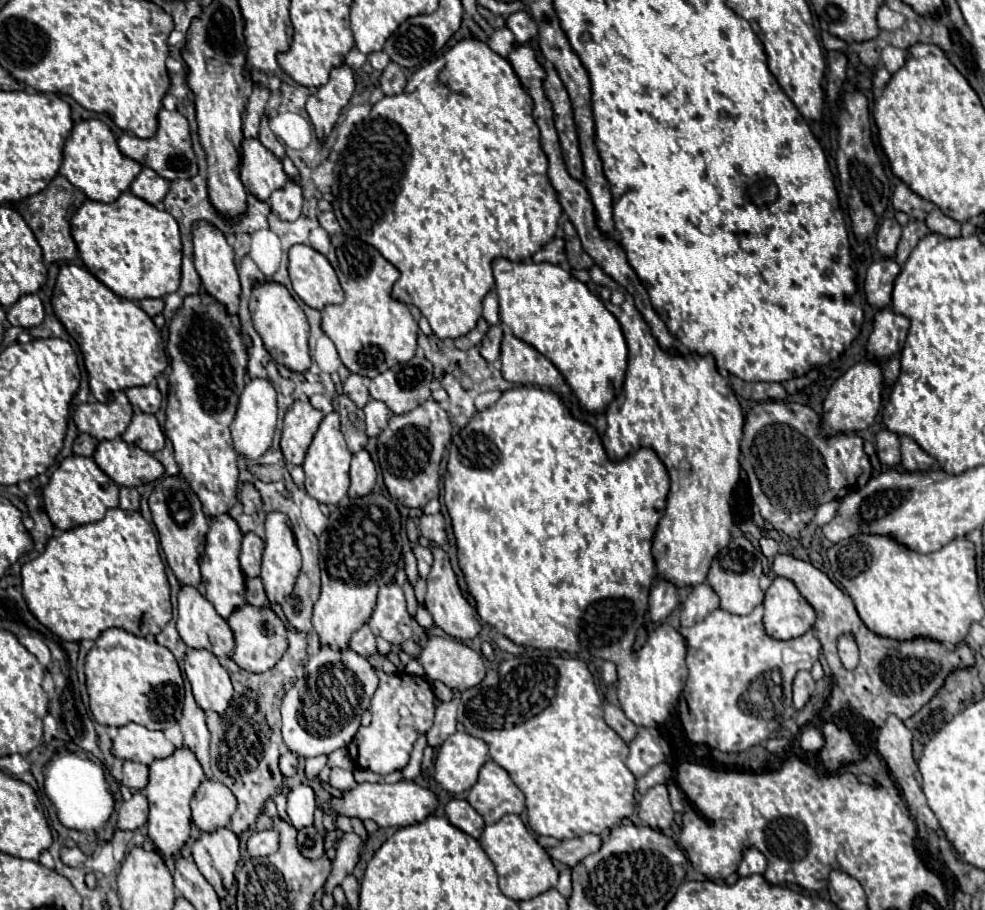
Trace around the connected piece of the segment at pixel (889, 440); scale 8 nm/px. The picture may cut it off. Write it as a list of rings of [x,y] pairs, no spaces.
[[[886,428],[880,430],[876,434],[876,454],[882,464],[888,464],[888,466],[900,464],[900,438],[898,438],[898,434],[894,434]]]

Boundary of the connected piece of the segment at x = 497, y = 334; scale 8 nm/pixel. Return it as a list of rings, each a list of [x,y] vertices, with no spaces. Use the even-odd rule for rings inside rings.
[[[490,326],[484,340],[482,340],[482,348],[480,348],[480,354],[486,362],[494,362],[500,358],[500,344],[502,344],[502,328],[500,326]]]

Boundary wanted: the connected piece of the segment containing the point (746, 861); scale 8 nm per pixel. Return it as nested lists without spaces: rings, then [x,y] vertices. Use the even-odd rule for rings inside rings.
[[[750,848],[744,852],[744,858],[740,862],[740,868],[738,868],[738,874],[740,876],[752,876],[752,874],[764,874],[766,870],[766,858],[762,852]]]

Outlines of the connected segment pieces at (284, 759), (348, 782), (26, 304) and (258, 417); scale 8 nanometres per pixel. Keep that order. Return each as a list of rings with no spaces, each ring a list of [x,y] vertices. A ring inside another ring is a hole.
[[[282,750],[280,756],[280,770],[284,776],[294,776],[298,770],[298,756],[292,754],[290,750]]]
[[[332,768],[330,770],[330,786],[340,788],[340,790],[352,790],[352,786],[358,786],[352,772],[342,770],[342,768]]]
[[[28,294],[20,298],[16,304],[8,308],[8,322],[12,326],[22,326],[22,328],[32,328],[40,326],[44,320],[44,306],[42,300],[36,294]]]
[[[254,378],[254,380],[250,380],[246,384],[242,396],[240,396],[238,410],[236,410],[234,422],[230,426],[236,452],[242,454],[242,456],[246,456],[246,458],[260,458],[270,448],[270,444],[272,444],[274,430],[276,430],[276,416],[278,416],[276,388],[272,386],[272,382],[266,380],[266,378]]]

